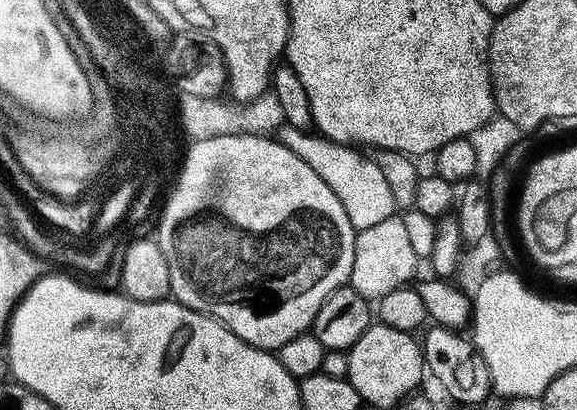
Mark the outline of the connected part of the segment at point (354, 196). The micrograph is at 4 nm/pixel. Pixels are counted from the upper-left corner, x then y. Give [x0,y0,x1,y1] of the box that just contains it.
[279,127,397,232]

